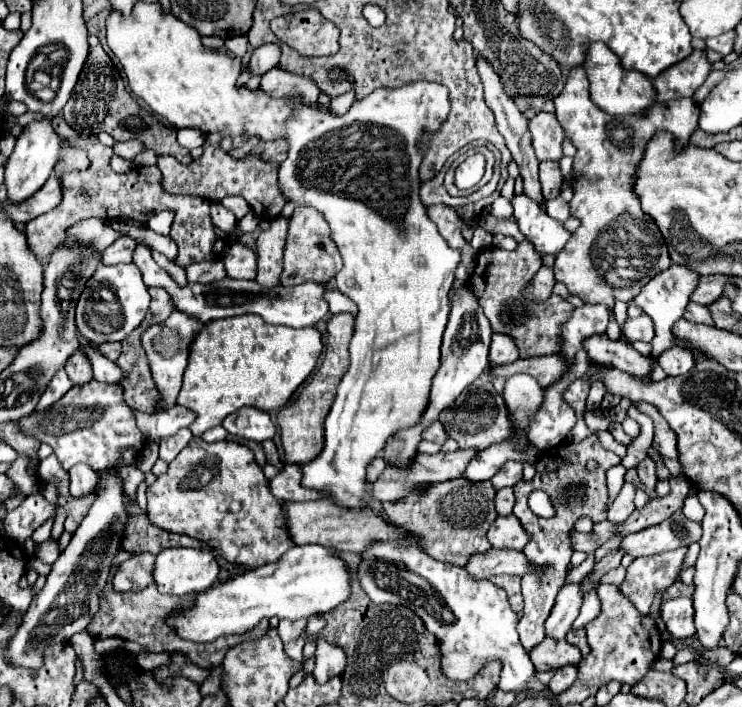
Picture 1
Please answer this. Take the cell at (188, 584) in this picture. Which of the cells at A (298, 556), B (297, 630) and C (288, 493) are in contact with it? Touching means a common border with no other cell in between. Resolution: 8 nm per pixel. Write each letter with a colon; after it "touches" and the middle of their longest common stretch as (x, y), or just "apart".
A: touches (208, 587)
B: apart
C: apart

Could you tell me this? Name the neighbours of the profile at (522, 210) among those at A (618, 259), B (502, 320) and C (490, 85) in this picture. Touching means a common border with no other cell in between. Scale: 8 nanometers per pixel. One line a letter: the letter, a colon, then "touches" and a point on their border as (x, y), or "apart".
A: touches (565, 244)
B: touches (534, 246)
C: touches (531, 198)

